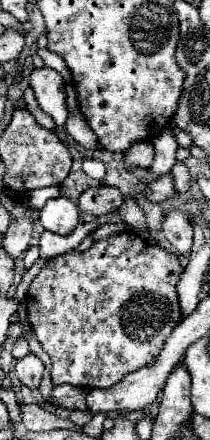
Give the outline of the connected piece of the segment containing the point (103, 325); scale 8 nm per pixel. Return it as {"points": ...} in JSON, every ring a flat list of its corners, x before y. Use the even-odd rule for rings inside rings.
{"points":[[130,231,98,239,86,251,70,251,46,261,30,283,26,307,32,331,52,359,52,383,108,389,128,373,152,363,182,317,176,295,176,283,182,269,176,255,150,245]]}

